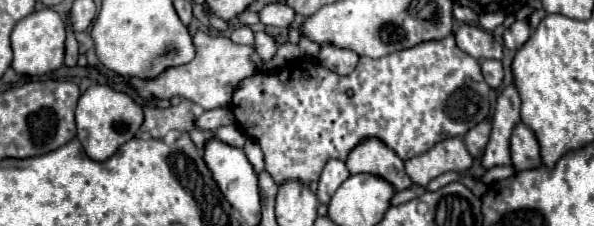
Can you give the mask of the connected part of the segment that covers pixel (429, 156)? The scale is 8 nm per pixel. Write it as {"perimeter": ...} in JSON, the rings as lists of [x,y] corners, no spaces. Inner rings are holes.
{"perimeter":[[[462,137],[444,139],[436,143],[430,151],[404,161],[406,175],[422,187],[426,187],[434,177],[446,171],[464,173],[470,169],[470,165],[472,165],[472,155],[466,151]]]}

